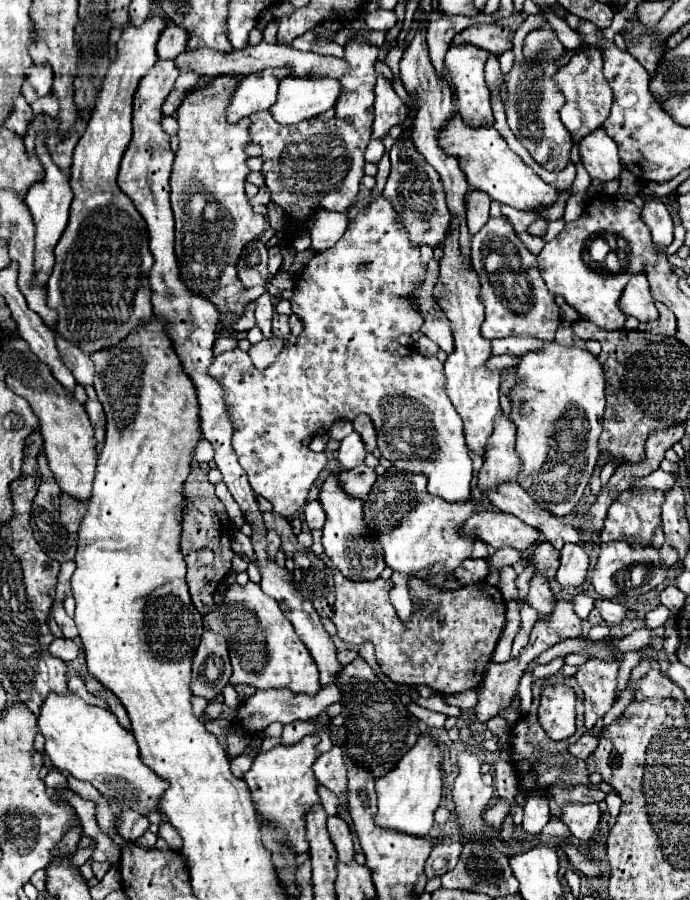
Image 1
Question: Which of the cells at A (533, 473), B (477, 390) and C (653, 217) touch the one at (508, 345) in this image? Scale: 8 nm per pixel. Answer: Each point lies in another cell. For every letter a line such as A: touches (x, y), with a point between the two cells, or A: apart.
A: touches (534, 351)
B: touches (491, 347)
C: apart

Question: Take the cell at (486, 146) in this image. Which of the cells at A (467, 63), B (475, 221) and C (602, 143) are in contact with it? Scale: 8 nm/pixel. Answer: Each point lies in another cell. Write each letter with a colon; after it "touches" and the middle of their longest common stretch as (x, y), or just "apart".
A: touches (471, 124)
B: touches (484, 192)
C: apart

